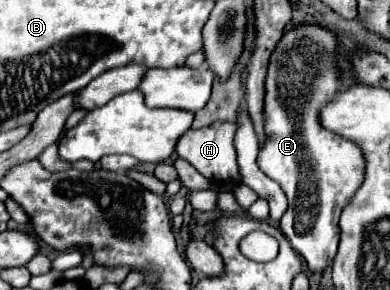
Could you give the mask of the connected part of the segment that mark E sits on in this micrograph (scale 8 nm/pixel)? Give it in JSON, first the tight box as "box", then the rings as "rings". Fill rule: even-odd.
{"box":[257,24,365,272],"rings":[[[297,24],[277,42],[265,78],[265,142],[257,164],[287,194],[289,208],[281,218],[281,230],[313,272],[333,262],[341,234],[339,216],[365,180],[365,156],[359,144],[325,130],[319,122],[321,108],[343,86],[337,50],[339,38],[329,28]]]}

